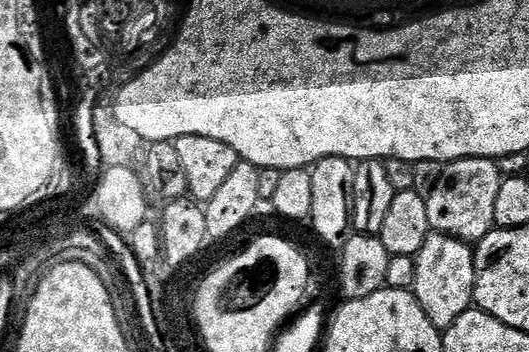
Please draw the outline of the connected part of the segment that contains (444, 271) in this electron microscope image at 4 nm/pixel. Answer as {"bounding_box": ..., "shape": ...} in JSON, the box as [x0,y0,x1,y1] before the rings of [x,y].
{"bounding_box":[412,231,475,331],"shape":[[[432,231],[415,261],[416,283],[412,291],[432,325],[440,331],[445,331],[473,304],[475,287],[473,248],[467,242],[456,240],[455,237]]]}

